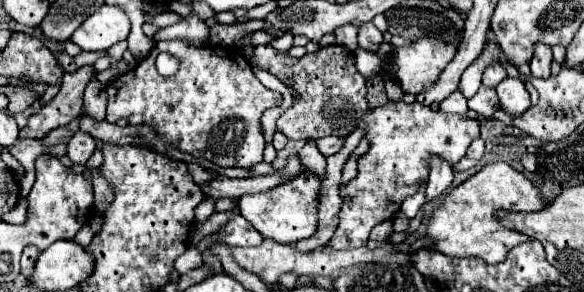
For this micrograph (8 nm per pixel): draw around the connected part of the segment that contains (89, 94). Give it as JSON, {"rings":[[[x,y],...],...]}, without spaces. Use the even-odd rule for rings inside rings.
{"rings":[[[90,81],[84,91],[86,101],[86,113],[94,117],[96,121],[106,119],[106,91],[98,81]]]}

